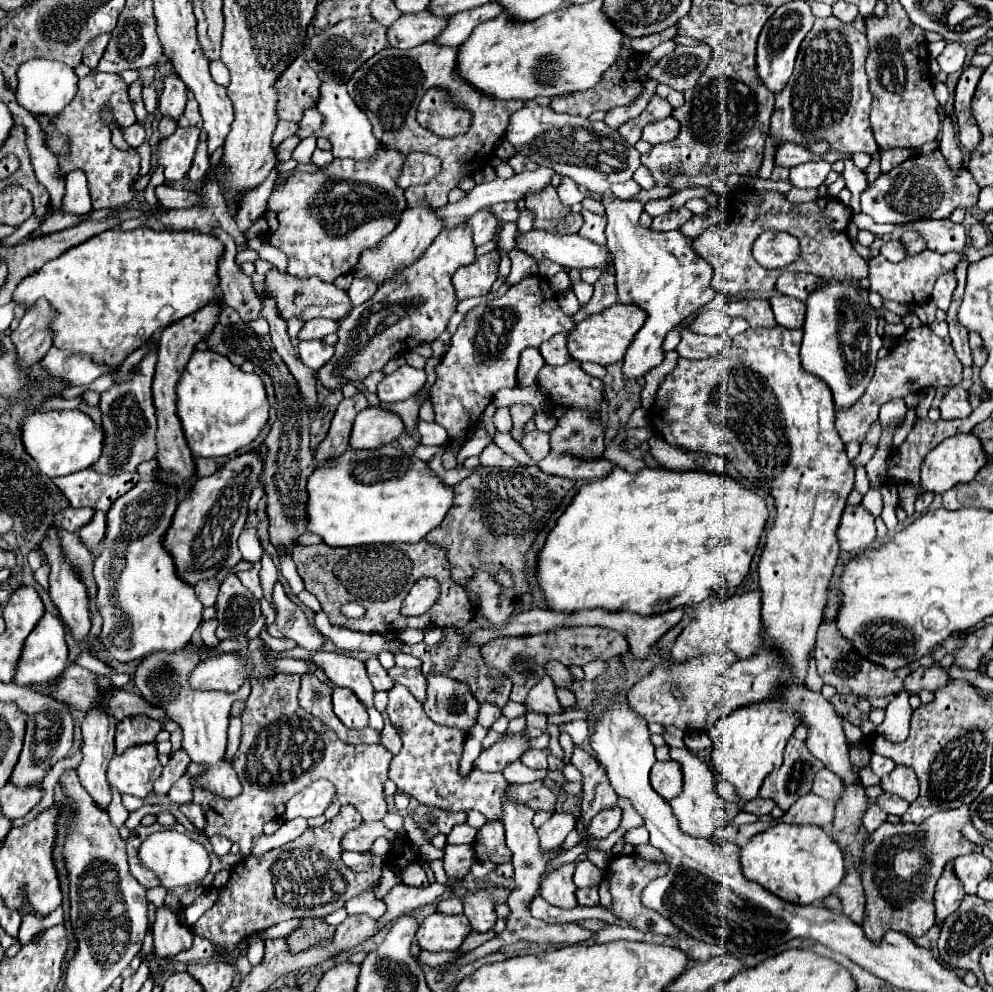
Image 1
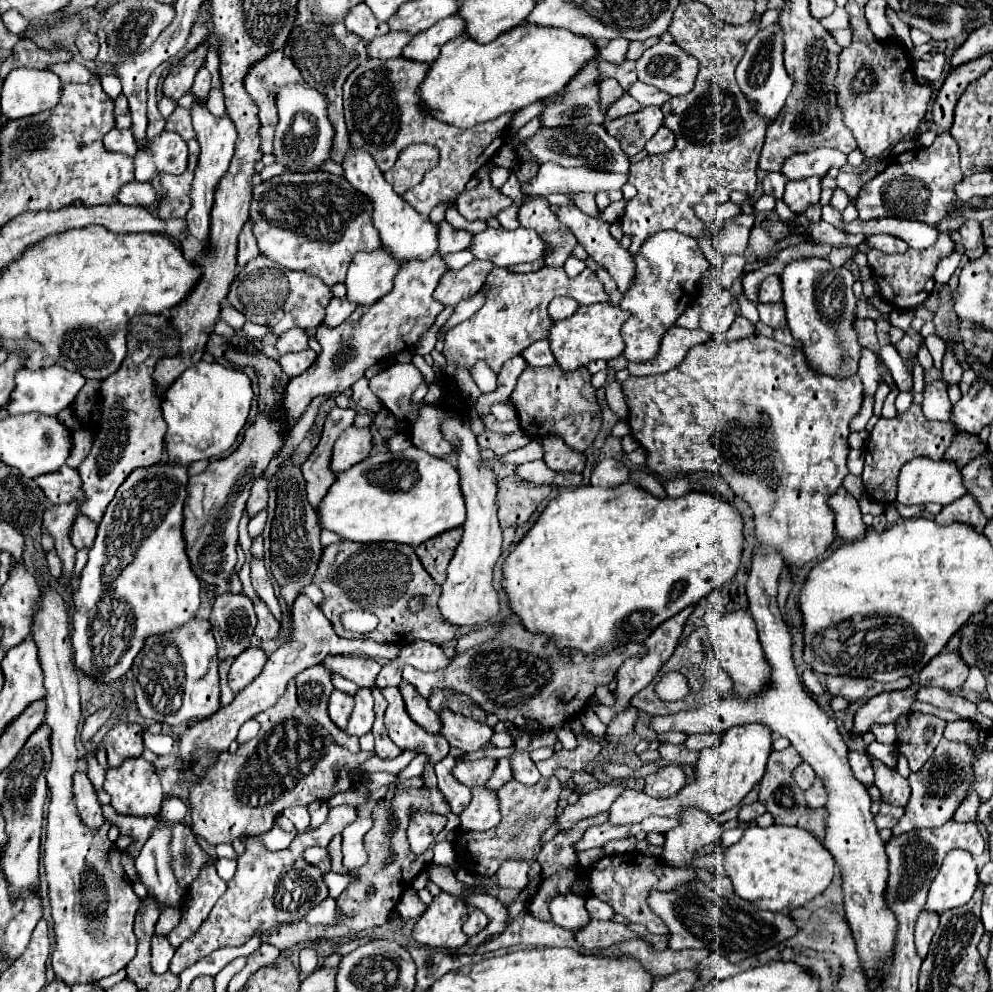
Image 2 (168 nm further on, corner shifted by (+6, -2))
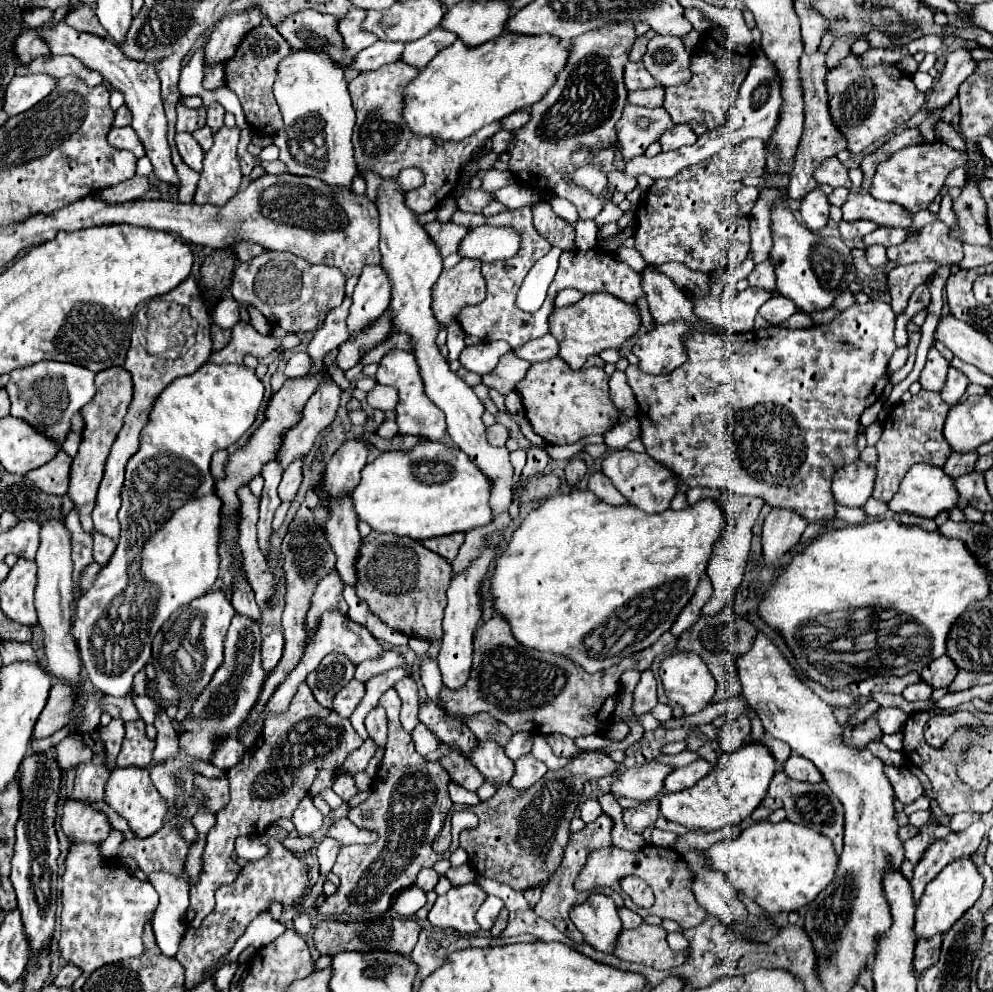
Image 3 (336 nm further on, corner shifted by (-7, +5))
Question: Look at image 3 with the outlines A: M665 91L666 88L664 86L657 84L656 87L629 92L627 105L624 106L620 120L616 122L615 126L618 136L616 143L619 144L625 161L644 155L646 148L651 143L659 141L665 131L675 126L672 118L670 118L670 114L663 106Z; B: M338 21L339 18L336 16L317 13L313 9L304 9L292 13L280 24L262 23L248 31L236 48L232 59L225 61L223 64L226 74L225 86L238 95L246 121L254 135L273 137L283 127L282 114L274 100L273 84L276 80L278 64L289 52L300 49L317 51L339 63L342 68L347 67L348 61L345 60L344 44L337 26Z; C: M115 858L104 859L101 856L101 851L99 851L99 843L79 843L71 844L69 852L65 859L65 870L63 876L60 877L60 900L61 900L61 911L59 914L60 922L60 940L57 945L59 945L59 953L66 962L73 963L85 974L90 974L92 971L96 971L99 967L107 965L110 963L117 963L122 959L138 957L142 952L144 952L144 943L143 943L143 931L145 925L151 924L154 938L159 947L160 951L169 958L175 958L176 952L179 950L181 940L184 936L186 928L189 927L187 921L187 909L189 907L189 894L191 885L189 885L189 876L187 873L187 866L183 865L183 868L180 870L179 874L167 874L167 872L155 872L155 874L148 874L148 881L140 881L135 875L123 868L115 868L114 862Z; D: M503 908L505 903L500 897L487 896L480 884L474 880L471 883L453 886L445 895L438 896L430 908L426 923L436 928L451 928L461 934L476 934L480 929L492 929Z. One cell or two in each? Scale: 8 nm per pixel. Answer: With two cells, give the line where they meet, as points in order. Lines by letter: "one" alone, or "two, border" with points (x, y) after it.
A: two, border (627, 102), (647, 107), (662, 106)
B: two, border (275, 25), (274, 28), (292, 49)
C: two, border (146, 882), (156, 891), (158, 896), (158, 902), (155, 911), (150, 917), (150, 922)
D: two, border (487, 896), (474, 914), (474, 918), (481, 928)

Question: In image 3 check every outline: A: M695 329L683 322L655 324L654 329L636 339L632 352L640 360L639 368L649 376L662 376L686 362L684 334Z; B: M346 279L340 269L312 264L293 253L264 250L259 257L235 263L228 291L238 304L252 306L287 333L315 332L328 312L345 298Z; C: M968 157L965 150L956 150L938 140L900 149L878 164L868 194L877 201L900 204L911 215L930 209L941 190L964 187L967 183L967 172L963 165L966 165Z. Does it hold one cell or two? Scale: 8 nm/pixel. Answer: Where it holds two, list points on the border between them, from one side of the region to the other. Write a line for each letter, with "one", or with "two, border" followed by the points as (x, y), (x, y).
A: one
B: one
C: two, border (962, 167), (957, 166), (950, 172), (942, 185), (944, 188)

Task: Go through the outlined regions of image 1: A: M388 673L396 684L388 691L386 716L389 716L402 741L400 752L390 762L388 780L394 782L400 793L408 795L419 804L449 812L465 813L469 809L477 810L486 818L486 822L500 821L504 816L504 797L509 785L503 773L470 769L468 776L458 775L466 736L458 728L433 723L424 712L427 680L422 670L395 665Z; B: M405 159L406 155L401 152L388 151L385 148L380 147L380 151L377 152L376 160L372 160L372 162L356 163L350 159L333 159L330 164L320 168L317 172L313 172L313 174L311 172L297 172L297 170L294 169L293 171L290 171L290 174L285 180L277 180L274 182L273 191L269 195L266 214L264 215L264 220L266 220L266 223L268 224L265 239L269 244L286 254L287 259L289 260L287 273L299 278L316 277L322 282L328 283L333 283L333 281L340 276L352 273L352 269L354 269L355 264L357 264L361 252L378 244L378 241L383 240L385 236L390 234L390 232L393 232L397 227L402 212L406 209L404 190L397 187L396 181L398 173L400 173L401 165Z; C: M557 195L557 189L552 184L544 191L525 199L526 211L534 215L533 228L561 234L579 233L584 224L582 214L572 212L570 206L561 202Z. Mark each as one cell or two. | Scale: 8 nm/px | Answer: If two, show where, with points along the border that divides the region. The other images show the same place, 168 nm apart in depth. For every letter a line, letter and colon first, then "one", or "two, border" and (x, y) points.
A: two, border (396, 684), (400, 683), (417, 700), (423, 703)
B: one
C: one

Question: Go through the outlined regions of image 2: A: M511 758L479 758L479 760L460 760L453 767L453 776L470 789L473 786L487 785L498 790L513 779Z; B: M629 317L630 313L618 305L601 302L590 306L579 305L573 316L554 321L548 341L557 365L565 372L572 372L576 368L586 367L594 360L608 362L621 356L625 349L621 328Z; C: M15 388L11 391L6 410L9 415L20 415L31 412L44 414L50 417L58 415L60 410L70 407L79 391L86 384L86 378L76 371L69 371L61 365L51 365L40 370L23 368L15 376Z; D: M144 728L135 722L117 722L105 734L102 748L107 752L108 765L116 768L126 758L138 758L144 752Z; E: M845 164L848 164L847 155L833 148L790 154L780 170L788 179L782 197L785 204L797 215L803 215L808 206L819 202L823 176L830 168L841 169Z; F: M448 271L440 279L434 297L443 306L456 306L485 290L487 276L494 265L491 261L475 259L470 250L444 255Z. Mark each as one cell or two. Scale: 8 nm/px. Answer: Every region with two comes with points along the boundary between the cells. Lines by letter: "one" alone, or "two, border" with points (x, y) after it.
A: two, border (498, 760), (491, 772), (486, 784)
B: one
C: one
D: one
E: two, border (821, 178), (819, 176), (807, 176), (798, 180), (788, 180)
F: two, border (476, 259), (473, 259), (459, 269), (448, 269)

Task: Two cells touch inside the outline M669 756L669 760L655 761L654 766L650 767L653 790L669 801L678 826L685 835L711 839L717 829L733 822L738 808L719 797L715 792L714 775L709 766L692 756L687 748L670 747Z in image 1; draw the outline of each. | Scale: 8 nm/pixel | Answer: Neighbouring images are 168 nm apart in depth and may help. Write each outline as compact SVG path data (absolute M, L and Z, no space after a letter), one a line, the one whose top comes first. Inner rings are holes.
M670 747L669 756L681 765L684 779L683 790L679 796L669 801L673 815L678 820L679 828L685 835L711 839L717 829L733 822L735 815L738 814L738 808L719 797L715 792L714 775L709 766L696 756L692 756L687 748Z
M673 759L655 761L654 766L650 767L650 783L659 796L668 801L673 800L683 790L681 765Z

